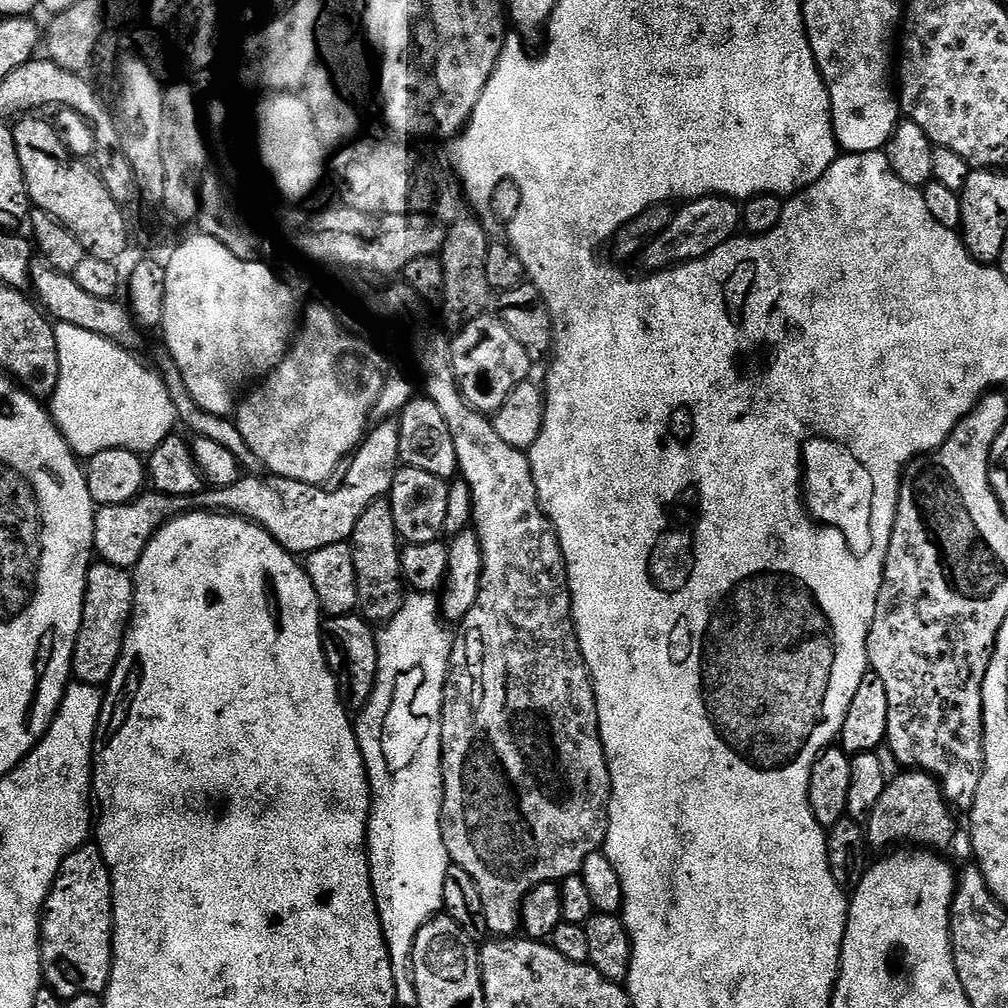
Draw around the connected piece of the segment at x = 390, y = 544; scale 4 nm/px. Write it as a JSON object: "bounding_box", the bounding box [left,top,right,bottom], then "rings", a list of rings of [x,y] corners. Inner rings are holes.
{"bounding_box":[350,499,406,622],"rings":[[[387,499],[376,500],[358,520],[350,547],[356,571],[356,603],[359,611],[369,622],[386,622],[404,605],[406,595],[404,575],[400,569],[402,541],[396,534],[392,505]]]}

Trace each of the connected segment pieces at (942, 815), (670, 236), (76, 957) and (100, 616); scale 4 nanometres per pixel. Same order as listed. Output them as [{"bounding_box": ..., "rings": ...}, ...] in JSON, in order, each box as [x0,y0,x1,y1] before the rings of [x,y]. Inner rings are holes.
[{"bounding_box":[866,770,956,850],"rings":[[[904,770],[901,773],[901,776],[892,776],[887,781],[882,796],[867,818],[866,839],[869,845],[873,849],[888,848],[884,850],[892,850],[897,846],[919,846],[924,850],[944,850],[940,848],[950,847],[956,840],[956,820],[952,817],[953,809],[945,797],[940,781],[919,770]]]},{"bounding_box":[642,196,741,270],"rings":[[[702,196],[681,208],[675,213],[670,228],[644,248],[642,260],[649,264],[649,269],[664,270],[690,260],[700,260],[711,252],[723,249],[739,233],[736,231],[741,231],[741,205],[726,196]]]},{"bounding_box":[40,846,113,1002],"rings":[[[96,846],[71,852],[48,891],[40,926],[40,967],[43,983],[65,1002],[82,994],[100,996],[109,991],[108,932],[113,928],[108,919],[113,895],[111,871]]]},{"bounding_box":[72,563,136,686],"rings":[[[93,563],[88,570],[84,595],[84,617],[72,655],[72,676],[81,684],[104,686],[121,667],[120,655],[132,619],[132,603],[136,585],[129,573],[113,564]]]}]

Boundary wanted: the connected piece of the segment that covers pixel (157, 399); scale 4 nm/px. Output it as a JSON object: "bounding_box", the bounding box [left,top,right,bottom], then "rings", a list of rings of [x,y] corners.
{"bounding_box":[54,330,176,458],"rings":[[[68,330],[59,337],[58,340],[58,351],[65,361],[68,360],[72,364],[80,364],[80,368],[84,371],[84,376],[68,376],[68,374],[61,375],[60,383],[54,393],[55,399],[60,399],[60,420],[58,416],[58,424],[68,431],[68,444],[67,447],[71,451],[75,452],[77,457],[90,458],[94,454],[98,454],[102,450],[107,448],[128,448],[131,452],[137,454],[147,454],[152,449],[159,446],[167,436],[173,435],[174,429],[172,428],[176,424],[176,404],[172,401],[172,396],[168,393],[168,388],[151,372],[148,368],[143,368],[138,361],[135,360],[133,353],[126,348],[119,348],[119,346],[112,340],[108,340],[105,336],[95,336],[92,332],[77,332],[75,330]]]}

